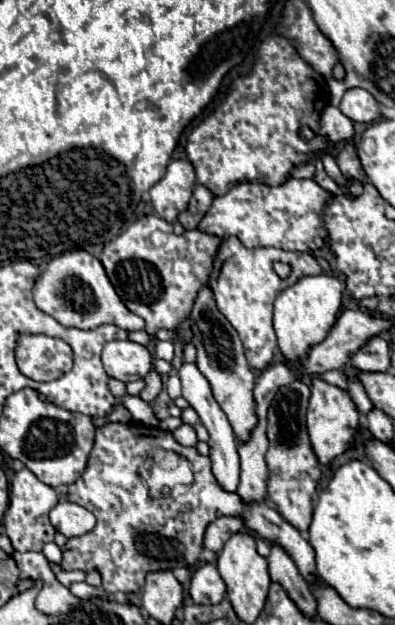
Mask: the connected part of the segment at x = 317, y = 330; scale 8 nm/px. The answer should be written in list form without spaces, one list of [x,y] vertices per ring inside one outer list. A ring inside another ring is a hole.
[[[322,274],[322,276],[306,276],[298,280],[294,286],[286,288],[276,298],[274,330],[278,338],[278,348],[286,358],[286,362],[298,362],[298,358],[306,356],[306,350],[310,350],[310,346],[316,346],[330,334],[342,304],[342,290],[344,286],[338,278]]]

